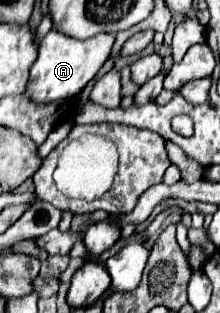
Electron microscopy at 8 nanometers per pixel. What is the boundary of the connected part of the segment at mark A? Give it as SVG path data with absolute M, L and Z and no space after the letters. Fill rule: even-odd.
M51 29L41 39L39 57L31 69L27 93L37 103L51 103L51 101L79 95L81 89L97 75L97 71L109 59L113 43L115 43L115 33L99 33L91 39L81 41L81 39L73 39L65 33L57 33L57 29Z

